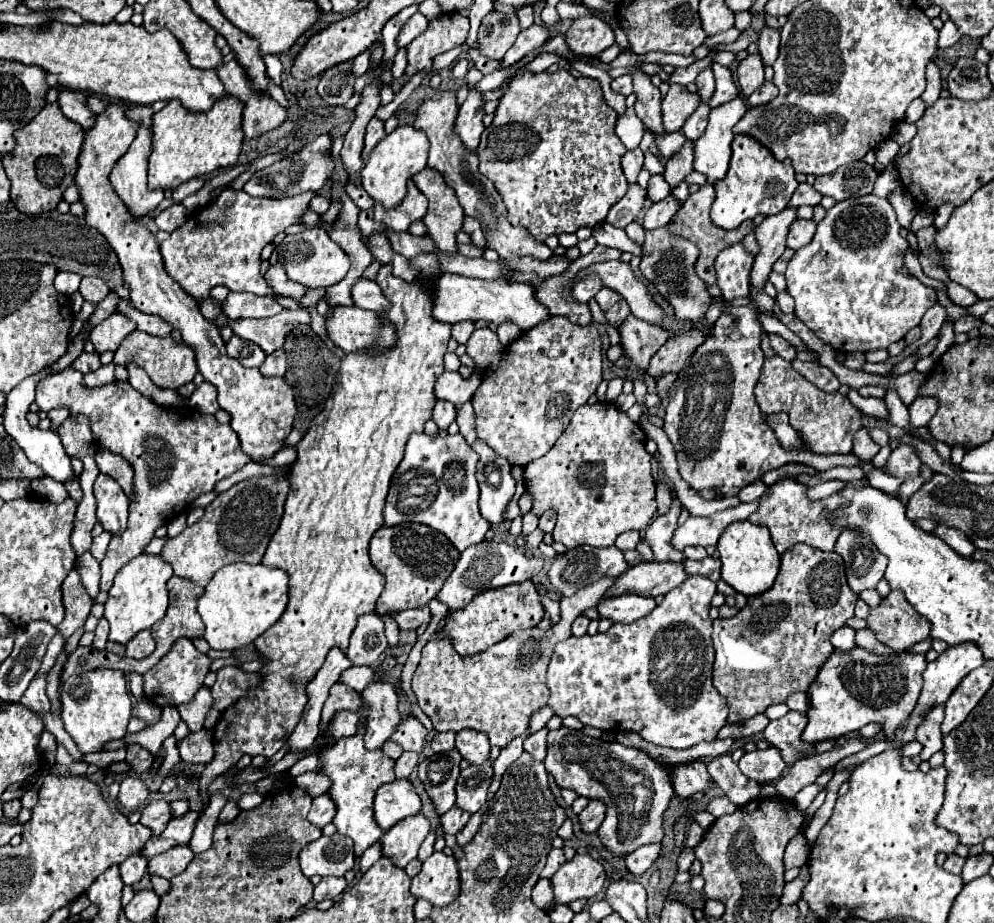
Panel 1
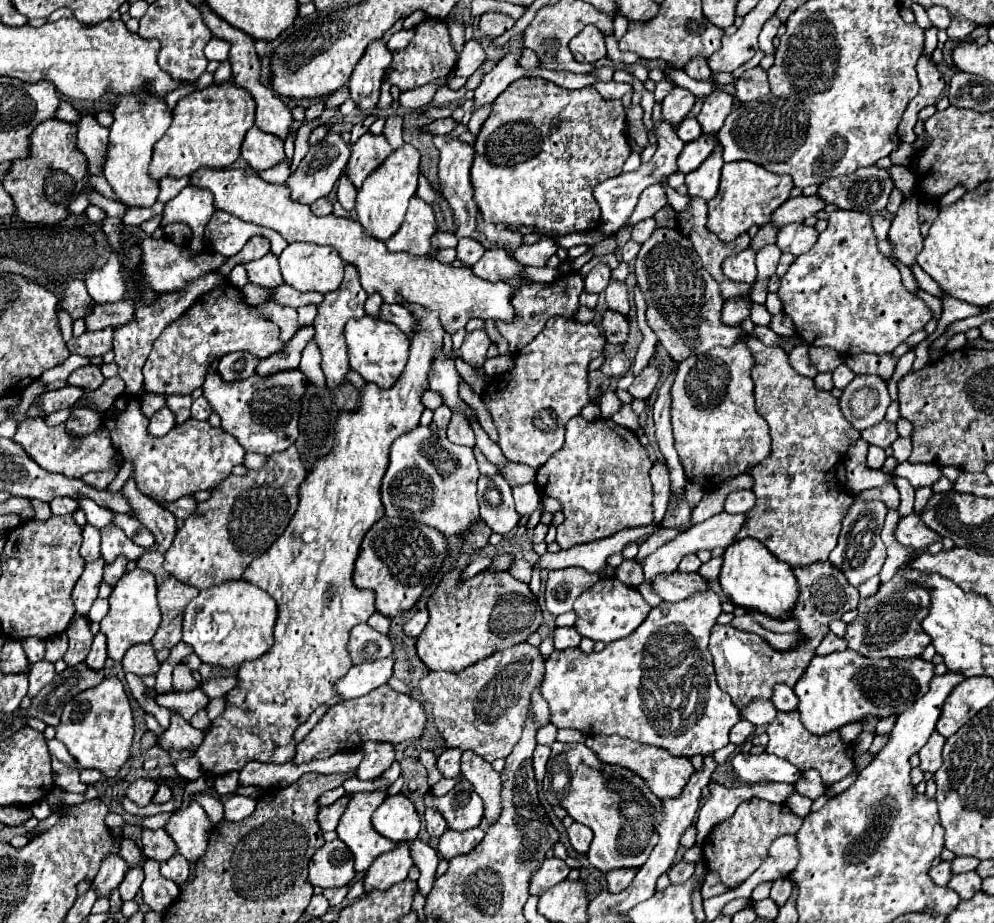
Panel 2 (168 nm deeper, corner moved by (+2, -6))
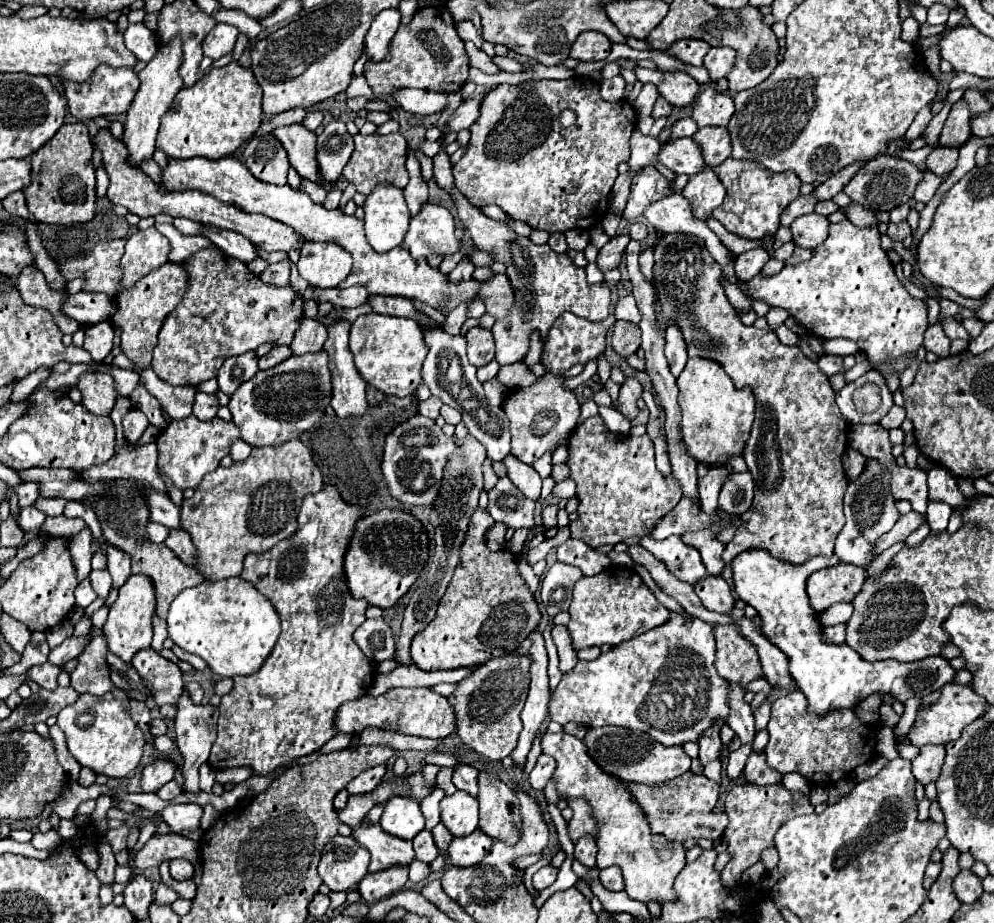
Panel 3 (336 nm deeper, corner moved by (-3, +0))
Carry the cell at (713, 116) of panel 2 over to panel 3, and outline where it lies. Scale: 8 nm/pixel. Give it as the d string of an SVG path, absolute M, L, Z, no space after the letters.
M706 89L698 95L694 103L692 119L698 123L698 127L706 125L718 125L724 127L734 113L734 101L732 95L720 93L716 89Z

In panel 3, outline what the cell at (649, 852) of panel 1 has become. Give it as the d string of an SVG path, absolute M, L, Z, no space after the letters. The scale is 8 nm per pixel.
M606 867L600 871L600 883L610 891L624 891L622 871L618 867Z

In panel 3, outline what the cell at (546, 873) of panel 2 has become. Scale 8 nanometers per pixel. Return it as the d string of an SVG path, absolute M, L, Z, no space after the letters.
M544 865L542 869L538 869L538 871L534 873L534 879L532 879L534 889L536 889L536 891L542 891L542 889L550 887L550 885L556 881L556 875L558 875L558 869L556 869L554 865Z

